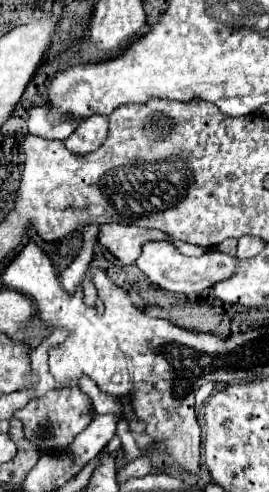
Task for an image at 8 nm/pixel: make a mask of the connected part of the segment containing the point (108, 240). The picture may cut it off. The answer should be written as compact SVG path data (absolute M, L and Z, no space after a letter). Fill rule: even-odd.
M104 224L98 234L98 242L106 246L122 264L134 264L140 256L140 246L150 240L156 240L156 230L128 224Z

